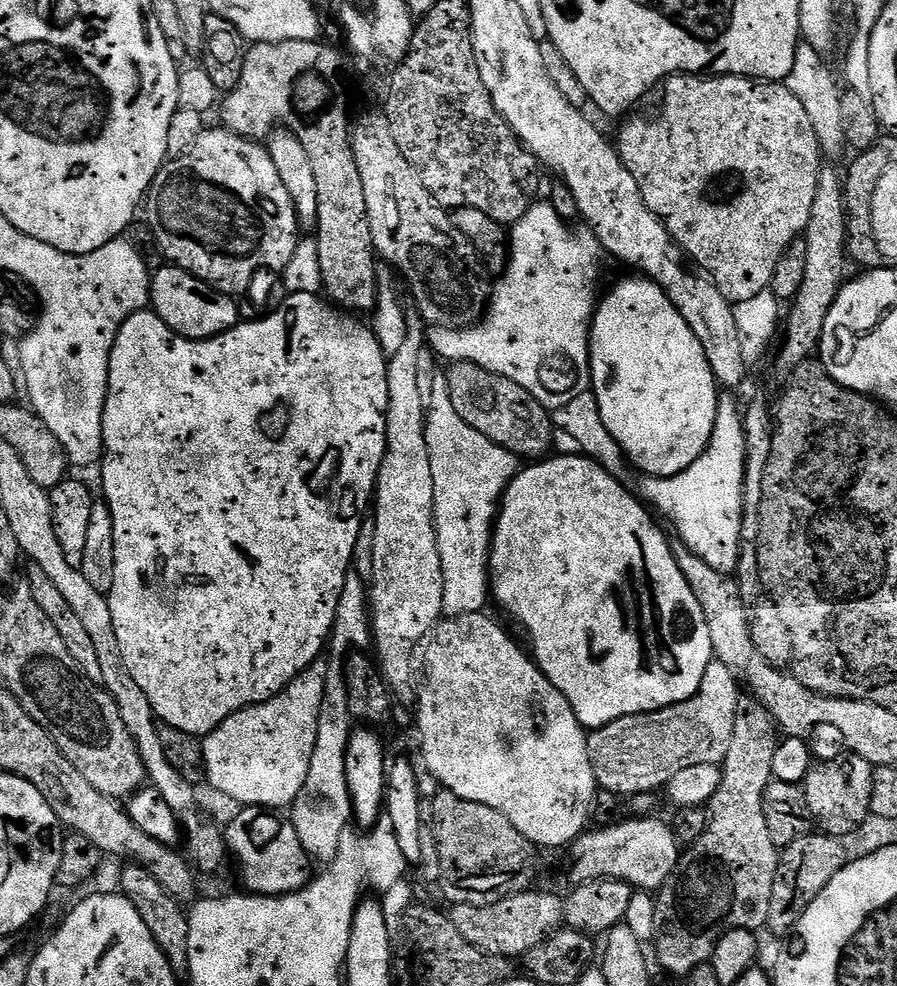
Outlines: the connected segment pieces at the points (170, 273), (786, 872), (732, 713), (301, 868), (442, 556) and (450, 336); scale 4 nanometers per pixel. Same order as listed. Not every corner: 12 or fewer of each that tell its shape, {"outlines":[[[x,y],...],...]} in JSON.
{"outlines":[[[185,268],[151,273],[151,311],[187,340],[241,323],[237,301]],[[839,836],[783,845],[767,931],[787,937],[849,861]],[[739,681],[694,696],[588,736],[599,787],[631,798],[721,765]],[[244,806],[226,824],[245,889],[289,896],[313,861],[291,819]],[[426,401],[443,613],[490,600],[492,529],[522,464]],[[549,202],[511,225],[479,326],[435,355],[549,410],[592,387],[602,249]]]}

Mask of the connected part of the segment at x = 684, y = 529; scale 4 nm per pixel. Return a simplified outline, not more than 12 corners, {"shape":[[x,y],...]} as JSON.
{"shape":[[720,396],[712,437],[643,499],[714,570],[740,566],[746,434]]}

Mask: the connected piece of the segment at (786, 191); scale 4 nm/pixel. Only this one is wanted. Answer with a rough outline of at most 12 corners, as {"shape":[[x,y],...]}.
{"shape":[[667,77],[621,123],[646,206],[733,305],[822,153],[780,82]]}

